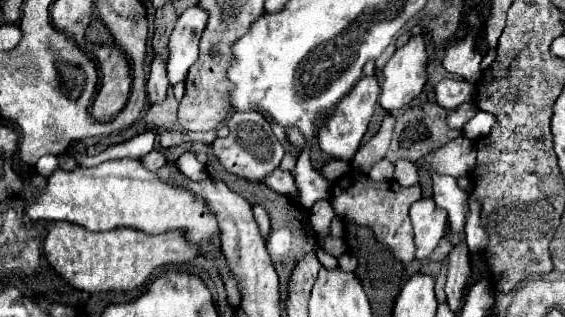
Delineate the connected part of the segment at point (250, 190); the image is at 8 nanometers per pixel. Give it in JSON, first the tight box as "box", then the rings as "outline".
{"box":[208,162,316,296],"outline":[[[208,162],[208,174],[212,178],[222,180],[224,184],[228,184],[236,194],[244,196],[248,202],[256,202],[256,204],[266,208],[266,212],[270,216],[270,222],[272,222],[272,230],[270,230],[270,236],[266,240],[266,248],[268,248],[272,264],[274,264],[274,268],[276,268],[276,272],[280,276],[280,292],[282,292],[282,296],[288,294],[286,288],[288,288],[292,270],[296,268],[298,260],[304,254],[304,252],[296,252],[296,250],[298,248],[316,248],[316,236],[314,236],[314,232],[310,228],[310,212],[304,206],[300,206],[298,202],[294,202],[290,196],[270,190],[264,182],[262,184],[252,184],[252,182],[246,182],[246,180],[238,180],[236,176],[230,176],[228,172],[224,172],[224,168],[218,162]]]}

